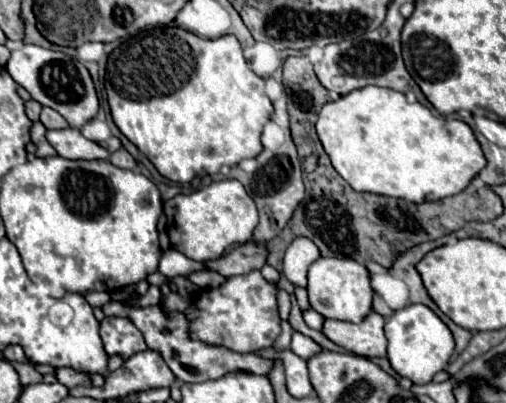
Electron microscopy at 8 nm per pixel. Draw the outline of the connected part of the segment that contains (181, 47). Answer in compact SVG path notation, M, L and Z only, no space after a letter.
M159 26L159 28L143 30L137 36L131 36L125 42L121 42L109 54L105 90L107 90L107 98L109 98L109 106L111 106L111 116L113 116L113 122L117 124L117 128L151 160L151 164L157 168L157 172L161 176L165 176L171 182L179 182L179 184L191 182L195 176L217 174L221 170L221 166L235 166L245 158L255 158L261 152L263 126L267 124L267 120L273 114L273 104L265 94L265 82L249 68L247 60L243 58L241 44L235 36L221 36L217 40L205 40L205 38L197 38L195 34L189 34L187 30L173 28L173 26Z

